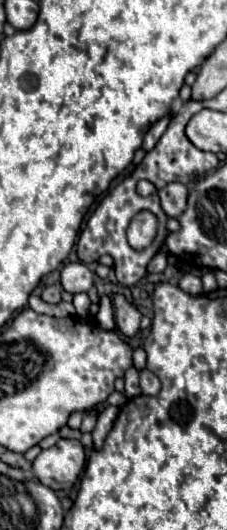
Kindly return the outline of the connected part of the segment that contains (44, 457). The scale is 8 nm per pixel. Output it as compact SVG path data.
M59 439L33 461L35 477L53 491L71 489L85 467L85 449L77 439Z

